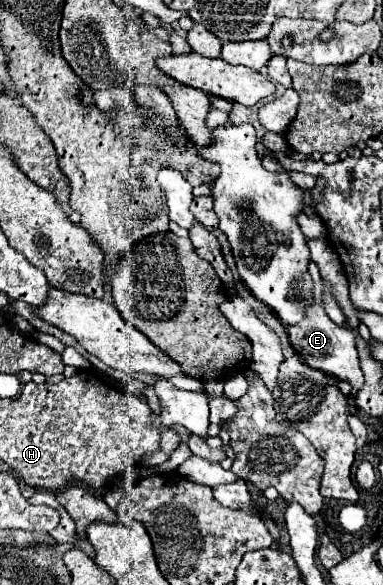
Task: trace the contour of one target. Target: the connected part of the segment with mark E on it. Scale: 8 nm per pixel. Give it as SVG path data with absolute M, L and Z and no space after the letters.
M322 305L310 307L306 311L306 319L294 327L288 327L288 337L292 347L298 351L298 357L320 371L326 371L338 379L346 379L354 389L360 389L364 385L364 373L360 369L358 349L356 349L356 333L348 327L338 327L330 321L330 317L324 313Z

